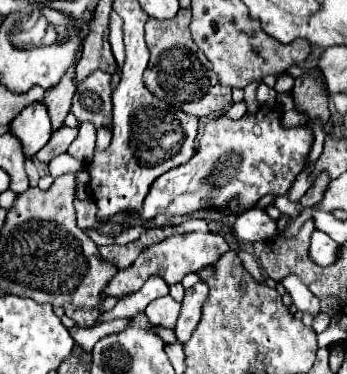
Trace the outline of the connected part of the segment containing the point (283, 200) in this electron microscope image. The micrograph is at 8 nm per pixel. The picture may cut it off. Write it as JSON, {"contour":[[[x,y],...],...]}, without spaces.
{"contour":[[[288,195],[276,197],[276,207],[282,211],[282,215],[288,215],[288,217],[298,217],[302,213],[302,205],[300,203],[292,203],[288,199]]]}

